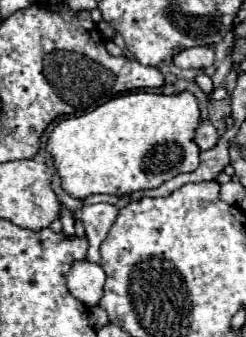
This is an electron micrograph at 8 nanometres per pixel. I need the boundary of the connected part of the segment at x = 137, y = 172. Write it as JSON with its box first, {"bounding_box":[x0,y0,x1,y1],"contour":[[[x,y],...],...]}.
{"bounding_box":[46,91,200,199],"contour":[[[134,91],[134,93],[124,93],[124,95],[118,95],[114,99],[110,99],[108,103],[96,107],[92,113],[86,113],[82,117],[70,117],[70,119],[64,119],[60,121],[54,131],[50,133],[48,137],[48,143],[46,143],[46,151],[50,153],[52,161],[54,161],[54,167],[60,175],[60,187],[70,195],[70,197],[76,197],[76,199],[86,199],[88,195],[96,195],[96,193],[108,193],[108,195],[130,195],[134,191],[142,191],[142,189],[156,189],[160,187],[164,181],[180,175],[180,173],[190,173],[198,167],[198,155],[200,155],[200,149],[194,141],[194,135],[196,135],[196,129],[198,129],[198,121],[200,121],[200,111],[198,111],[198,103],[196,103],[196,97],[188,91],[180,93],[180,95],[156,95],[156,93],[144,93],[144,91]]]}

